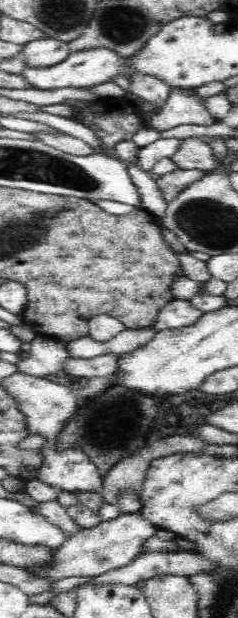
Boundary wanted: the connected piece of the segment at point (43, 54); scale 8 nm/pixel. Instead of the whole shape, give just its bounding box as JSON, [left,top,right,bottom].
[21,38,71,67]

